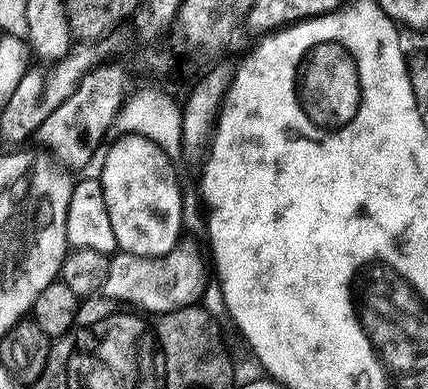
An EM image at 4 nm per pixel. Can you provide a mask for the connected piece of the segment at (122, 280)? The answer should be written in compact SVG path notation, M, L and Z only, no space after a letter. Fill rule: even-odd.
M180 240L178 244L160 257L139 257L136 253L116 252L110 258L109 275L102 292L115 301L132 301L147 313L168 313L186 305L194 305L202 298L208 284L209 265L199 249L191 241Z

